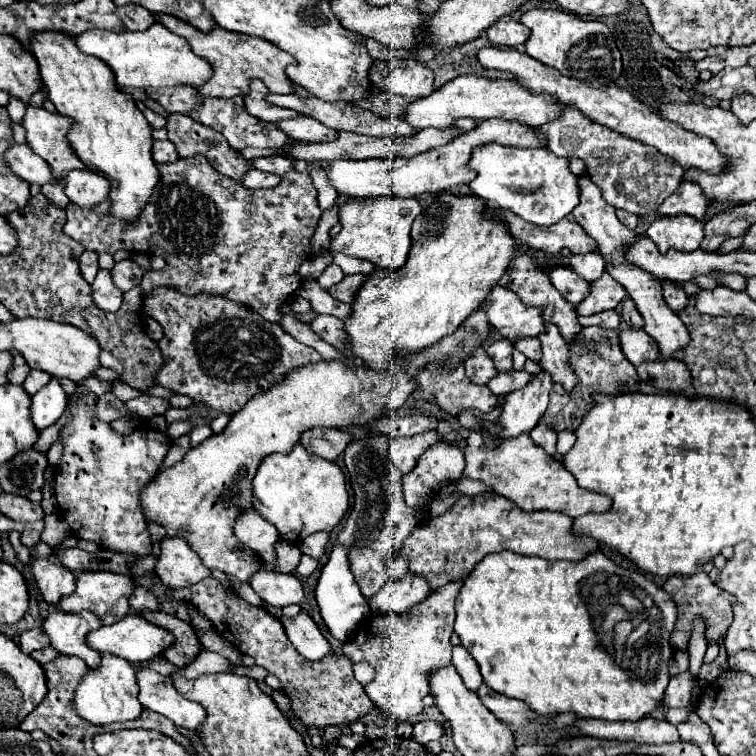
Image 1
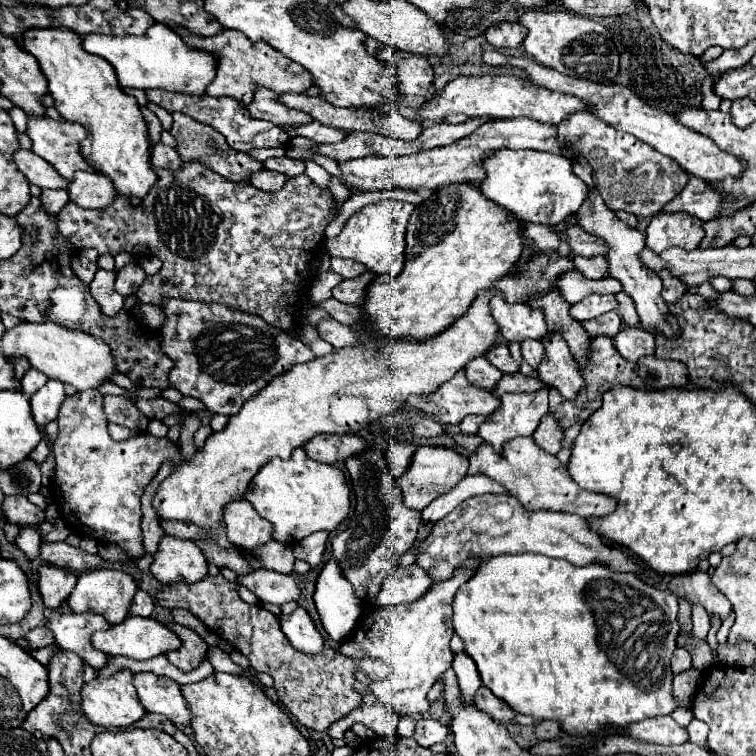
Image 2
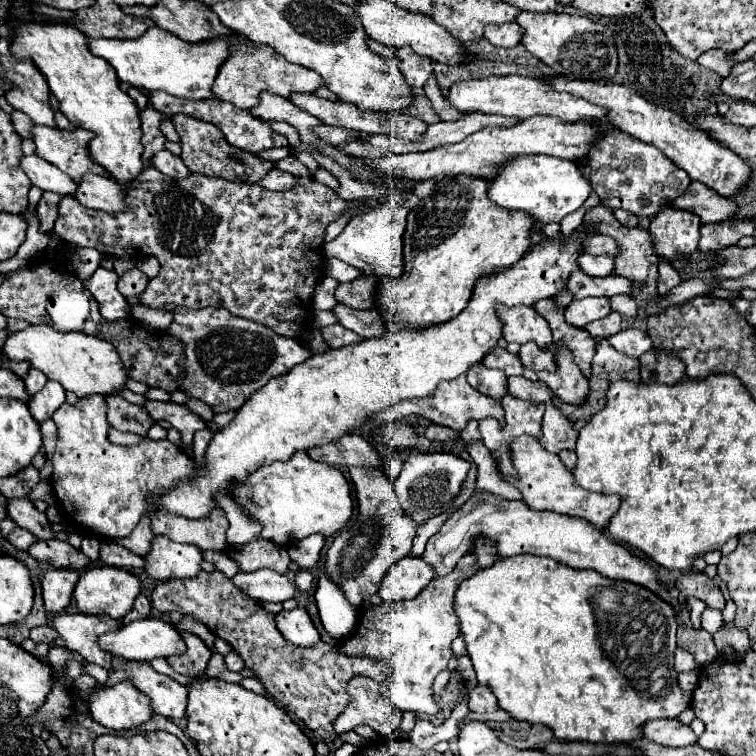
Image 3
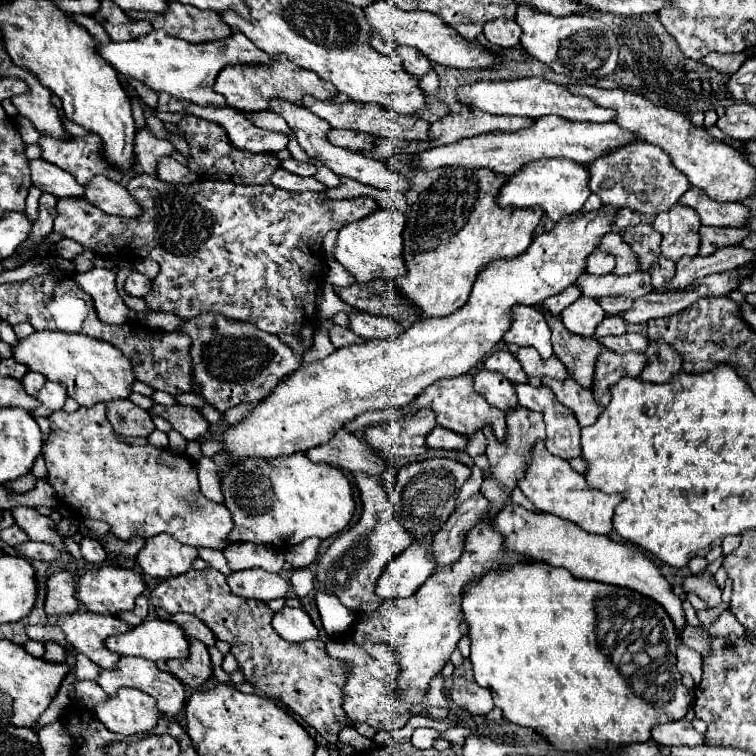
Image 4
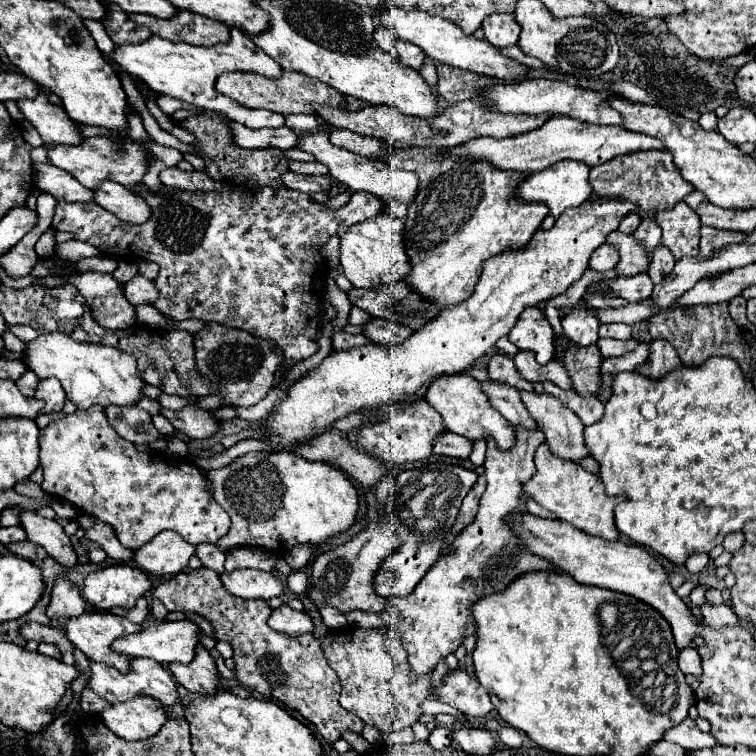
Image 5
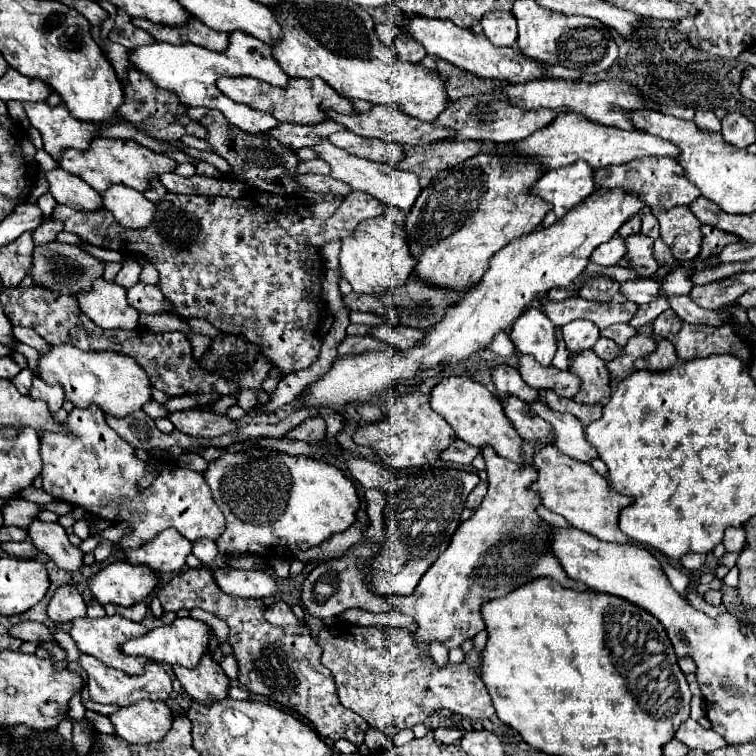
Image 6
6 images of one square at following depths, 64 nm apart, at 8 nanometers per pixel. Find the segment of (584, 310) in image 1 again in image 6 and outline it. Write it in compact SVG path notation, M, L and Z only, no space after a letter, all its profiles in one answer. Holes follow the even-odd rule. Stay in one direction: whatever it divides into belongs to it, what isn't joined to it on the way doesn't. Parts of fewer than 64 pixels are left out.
M584 318L564 324L562 336L564 336L566 348L570 354L592 348L596 344L596 340L600 338L596 324L592 324L592 320L584 320Z

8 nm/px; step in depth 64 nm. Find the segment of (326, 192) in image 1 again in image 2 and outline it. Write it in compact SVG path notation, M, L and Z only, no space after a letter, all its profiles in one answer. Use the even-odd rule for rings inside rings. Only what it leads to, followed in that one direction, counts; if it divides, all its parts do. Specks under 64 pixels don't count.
M306 162L306 174L308 174L322 190L330 190L328 182L330 182L332 176L330 176L322 166L318 166L318 164L314 164L314 162Z

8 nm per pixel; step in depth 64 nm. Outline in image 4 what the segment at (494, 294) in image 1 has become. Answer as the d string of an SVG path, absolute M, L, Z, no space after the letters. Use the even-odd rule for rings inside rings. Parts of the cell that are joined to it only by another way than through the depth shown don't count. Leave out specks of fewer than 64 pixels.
M516 304L512 308L512 326L504 334L504 342L514 342L518 346L534 346L542 358L552 356L550 328L544 314L536 306Z

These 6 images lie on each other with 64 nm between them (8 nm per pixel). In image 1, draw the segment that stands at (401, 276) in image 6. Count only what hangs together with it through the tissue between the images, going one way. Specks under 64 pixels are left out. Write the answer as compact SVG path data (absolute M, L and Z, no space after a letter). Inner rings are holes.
M384 196L368 198L368 200L348 200L338 210L338 222L342 224L342 232L332 240L330 250L338 250L338 252L344 252L344 254L354 256L354 258L370 260L378 268L388 268L388 270L394 272L396 268L402 268L404 260L408 258L408 252L410 252L410 246L412 246L410 226L420 214L422 214L422 206L416 198L390 198L390 196Z

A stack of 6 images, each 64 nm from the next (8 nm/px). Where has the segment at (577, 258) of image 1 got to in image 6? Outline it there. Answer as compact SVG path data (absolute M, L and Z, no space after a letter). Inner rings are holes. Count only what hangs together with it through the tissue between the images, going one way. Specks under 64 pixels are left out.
M614 236L610 242L600 244L600 248L596 248L596 252L592 252L590 262L608 268L608 266L616 266L624 256L624 242L620 236Z

